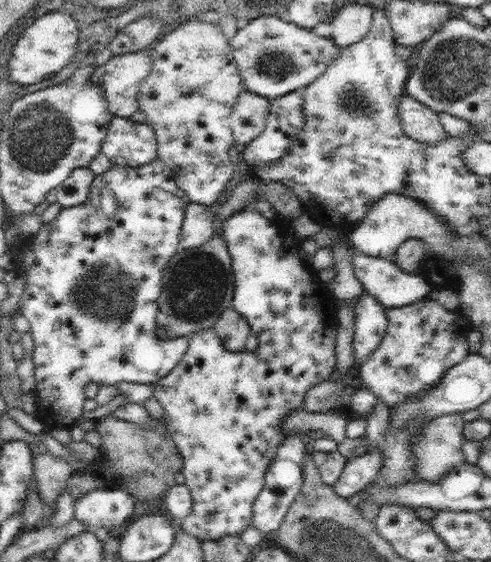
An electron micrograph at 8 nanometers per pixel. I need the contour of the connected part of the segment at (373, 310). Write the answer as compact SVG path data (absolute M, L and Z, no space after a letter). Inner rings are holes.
M364 289L357 297L353 336L354 366L360 368L370 353L377 349L387 329L387 316L381 302Z

